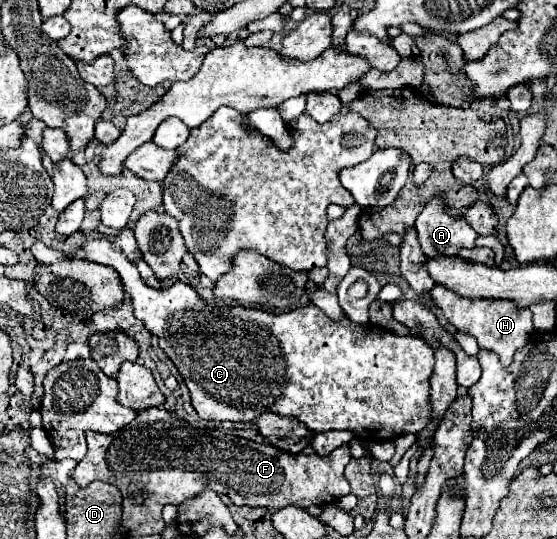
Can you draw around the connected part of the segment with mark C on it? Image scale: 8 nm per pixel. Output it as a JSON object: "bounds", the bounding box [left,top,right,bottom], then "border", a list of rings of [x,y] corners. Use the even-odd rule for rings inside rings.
{"bounds":[80,238,434,442],"border":[[[90,238],[86,240],[82,246],[80,246],[80,252],[84,252],[84,258],[86,260],[92,260],[92,262],[100,262],[100,264],[106,264],[106,266],[112,266],[118,274],[120,274],[120,280],[122,280],[122,286],[124,290],[132,296],[132,302],[134,302],[134,314],[136,318],[140,318],[144,322],[144,326],[156,334],[160,338],[160,348],[172,358],[172,362],[178,366],[188,390],[190,390],[190,396],[192,396],[192,406],[194,410],[198,412],[200,418],[204,420],[232,420],[232,422],[250,422],[254,418],[258,418],[260,414],[264,412],[276,412],[276,414],[282,414],[282,416],[294,416],[298,418],[300,422],[304,422],[312,432],[328,432],[328,430],[352,430],[356,438],[362,438],[362,440],[368,440],[368,442],[376,442],[376,440],[390,440],[390,438],[396,438],[400,434],[418,434],[422,432],[428,424],[430,424],[430,418],[432,418],[432,404],[430,404],[430,376],[434,372],[434,352],[432,348],[422,342],[422,338],[414,338],[414,336],[396,336],[388,330],[382,330],[374,324],[366,324],[366,326],[360,326],[360,324],[354,324],[354,322],[332,322],[320,308],[316,306],[300,306],[292,312],[286,312],[286,314],[268,314],[264,310],[256,310],[256,308],[242,308],[242,306],[224,306],[224,308],[216,308],[216,306],[210,306],[206,304],[204,300],[200,300],[200,296],[196,294],[196,290],[188,284],[172,284],[170,288],[166,290],[154,290],[150,286],[146,286],[136,270],[136,266],[132,262],[126,260],[126,256],[122,254],[122,248],[108,240],[108,238]]]}

